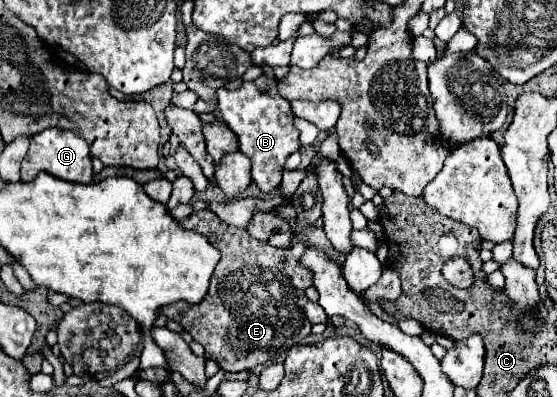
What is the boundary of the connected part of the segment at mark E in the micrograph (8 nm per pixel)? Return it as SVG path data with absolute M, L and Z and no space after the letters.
M211 210L193 212L187 220L181 220L181 226L205 234L219 248L221 260L201 304L177 302L165 306L161 312L169 320L179 322L195 342L203 344L205 358L215 360L225 372L243 372L255 366L283 362L287 350L311 334L311 324L303 312L303 306L309 302L305 290L311 286L311 274L299 264L307 242L295 236L293 248L273 248L251 238L245 228L221 222Z

